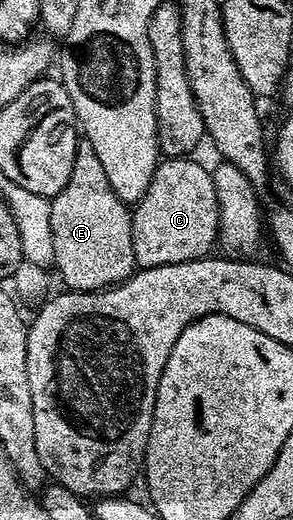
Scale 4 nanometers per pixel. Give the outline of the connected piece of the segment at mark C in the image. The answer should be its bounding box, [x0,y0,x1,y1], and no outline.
[130,157,219,268]

